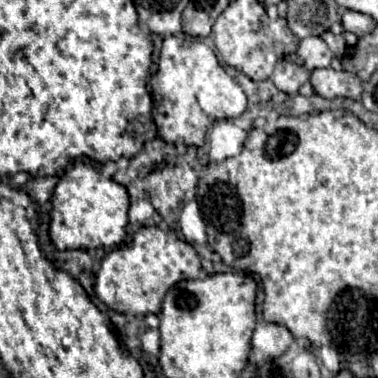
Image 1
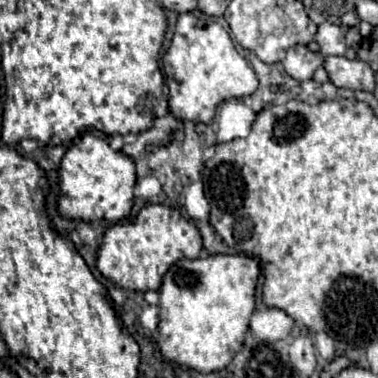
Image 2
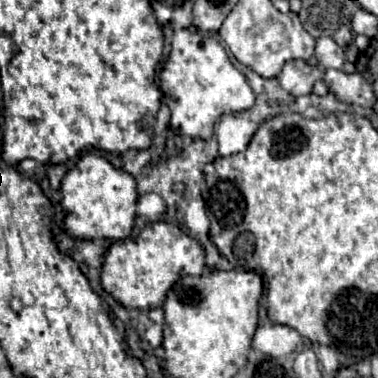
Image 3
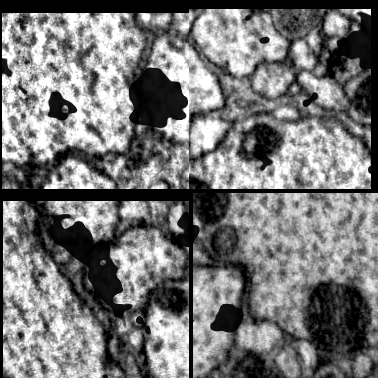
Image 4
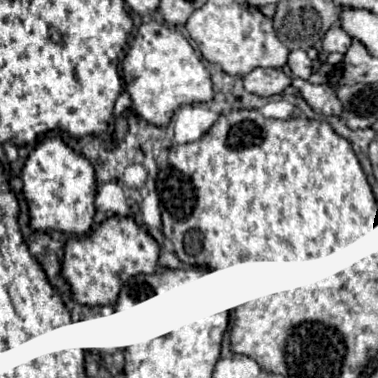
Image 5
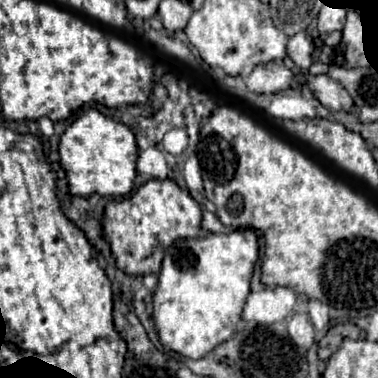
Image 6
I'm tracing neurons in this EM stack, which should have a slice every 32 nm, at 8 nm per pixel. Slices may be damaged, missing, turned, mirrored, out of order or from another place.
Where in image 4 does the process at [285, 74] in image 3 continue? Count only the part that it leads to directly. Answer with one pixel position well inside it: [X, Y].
[271, 81]

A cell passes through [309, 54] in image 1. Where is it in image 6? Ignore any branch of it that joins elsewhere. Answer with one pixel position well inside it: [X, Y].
[300, 47]

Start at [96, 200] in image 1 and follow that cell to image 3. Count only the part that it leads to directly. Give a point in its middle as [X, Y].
[100, 202]

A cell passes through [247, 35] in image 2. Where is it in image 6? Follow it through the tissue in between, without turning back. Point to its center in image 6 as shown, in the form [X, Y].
[237, 33]

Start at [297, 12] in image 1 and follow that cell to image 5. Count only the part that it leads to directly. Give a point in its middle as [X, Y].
[302, 21]

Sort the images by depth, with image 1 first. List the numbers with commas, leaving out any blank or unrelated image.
1, 2, 3, 4, 5, 6

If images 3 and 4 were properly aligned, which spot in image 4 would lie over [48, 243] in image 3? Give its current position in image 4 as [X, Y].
[28, 245]

